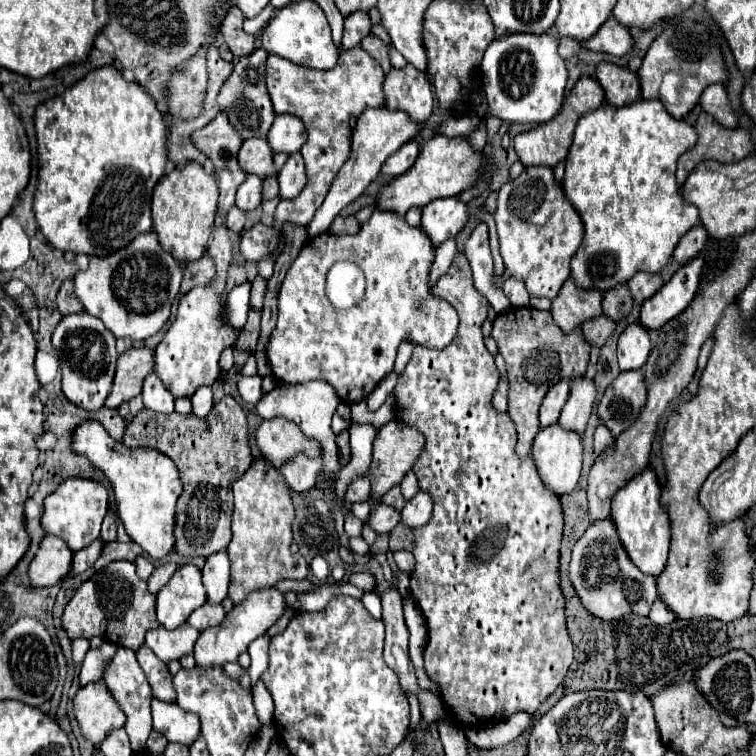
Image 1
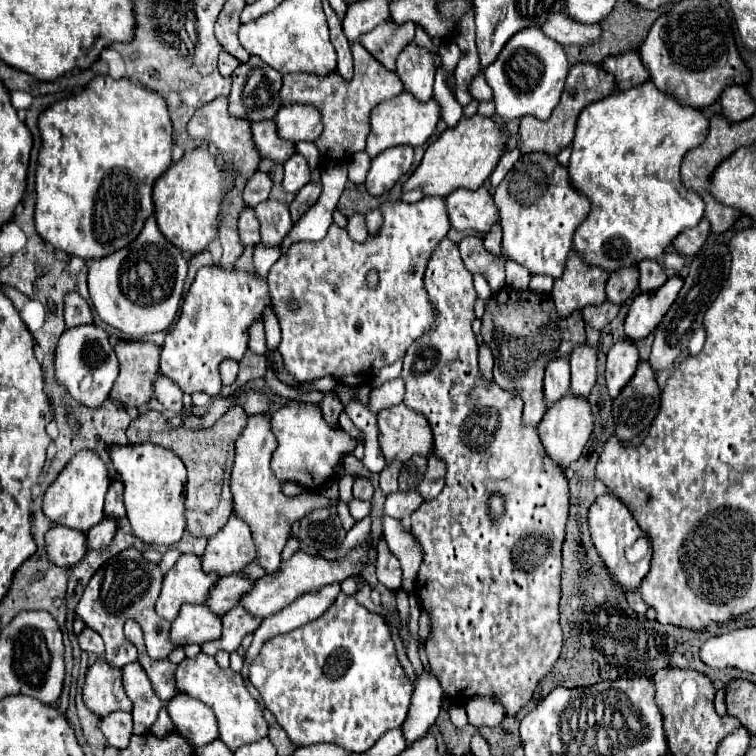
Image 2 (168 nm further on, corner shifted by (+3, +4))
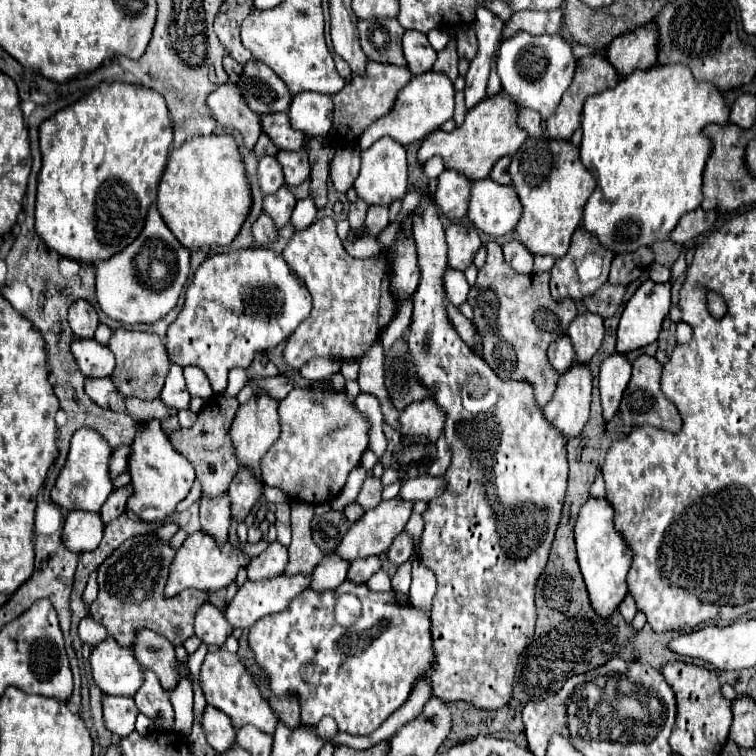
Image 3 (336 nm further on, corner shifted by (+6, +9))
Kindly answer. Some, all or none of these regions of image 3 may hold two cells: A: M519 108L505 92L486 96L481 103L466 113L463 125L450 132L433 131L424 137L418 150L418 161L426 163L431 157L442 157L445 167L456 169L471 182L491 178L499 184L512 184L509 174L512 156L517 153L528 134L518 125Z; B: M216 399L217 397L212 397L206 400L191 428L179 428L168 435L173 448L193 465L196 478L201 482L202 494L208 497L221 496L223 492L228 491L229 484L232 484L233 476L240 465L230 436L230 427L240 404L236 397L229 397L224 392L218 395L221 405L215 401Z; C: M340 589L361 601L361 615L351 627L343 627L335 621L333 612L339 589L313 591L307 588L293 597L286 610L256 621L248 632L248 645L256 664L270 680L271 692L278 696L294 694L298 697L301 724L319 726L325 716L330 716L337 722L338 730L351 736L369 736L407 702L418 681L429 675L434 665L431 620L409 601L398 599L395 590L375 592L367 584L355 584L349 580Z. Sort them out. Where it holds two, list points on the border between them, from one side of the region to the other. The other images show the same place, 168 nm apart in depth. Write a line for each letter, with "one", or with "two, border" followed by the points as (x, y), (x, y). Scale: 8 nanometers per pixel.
A: two, border (511, 156), (503, 156), (492, 167), (489, 174), (490, 177)
B: one
C: one

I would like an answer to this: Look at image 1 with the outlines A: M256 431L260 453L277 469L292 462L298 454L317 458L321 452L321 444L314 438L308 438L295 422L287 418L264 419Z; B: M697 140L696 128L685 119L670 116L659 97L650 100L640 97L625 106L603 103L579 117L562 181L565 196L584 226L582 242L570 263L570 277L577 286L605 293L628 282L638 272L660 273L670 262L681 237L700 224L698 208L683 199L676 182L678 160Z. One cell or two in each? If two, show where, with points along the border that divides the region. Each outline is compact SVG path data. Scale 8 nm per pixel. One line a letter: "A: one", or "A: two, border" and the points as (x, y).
A: one
B: one

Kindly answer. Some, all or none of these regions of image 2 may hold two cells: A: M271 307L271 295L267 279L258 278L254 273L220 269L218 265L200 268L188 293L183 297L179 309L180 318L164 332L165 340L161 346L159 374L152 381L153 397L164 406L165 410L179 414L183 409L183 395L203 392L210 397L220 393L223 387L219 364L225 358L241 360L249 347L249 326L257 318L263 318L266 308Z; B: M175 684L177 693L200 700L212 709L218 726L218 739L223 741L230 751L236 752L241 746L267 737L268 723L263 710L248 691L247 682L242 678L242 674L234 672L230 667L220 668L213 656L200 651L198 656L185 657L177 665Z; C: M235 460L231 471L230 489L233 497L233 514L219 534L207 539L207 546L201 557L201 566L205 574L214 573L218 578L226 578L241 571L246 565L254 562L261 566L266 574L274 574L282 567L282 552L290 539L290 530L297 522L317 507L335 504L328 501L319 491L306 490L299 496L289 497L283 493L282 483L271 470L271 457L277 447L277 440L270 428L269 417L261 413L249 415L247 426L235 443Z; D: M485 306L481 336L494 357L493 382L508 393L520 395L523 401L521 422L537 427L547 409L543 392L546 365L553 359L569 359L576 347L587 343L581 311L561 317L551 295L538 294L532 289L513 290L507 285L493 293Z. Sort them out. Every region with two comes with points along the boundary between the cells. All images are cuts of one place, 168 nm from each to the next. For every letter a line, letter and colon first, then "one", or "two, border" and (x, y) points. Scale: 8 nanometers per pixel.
A: two, border (159, 373), (170, 378), (183, 394)
B: one
C: two, border (233, 512), (249, 528), (255, 553), (253, 561)
D: one

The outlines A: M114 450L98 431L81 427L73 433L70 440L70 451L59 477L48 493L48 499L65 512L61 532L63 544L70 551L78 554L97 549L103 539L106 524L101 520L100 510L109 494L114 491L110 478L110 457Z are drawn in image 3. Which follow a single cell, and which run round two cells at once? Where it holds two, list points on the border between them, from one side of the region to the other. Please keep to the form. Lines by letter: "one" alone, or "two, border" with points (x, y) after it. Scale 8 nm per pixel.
A: two, border (99, 512), (73, 509), (65, 513)

